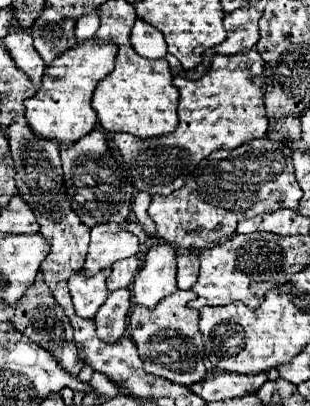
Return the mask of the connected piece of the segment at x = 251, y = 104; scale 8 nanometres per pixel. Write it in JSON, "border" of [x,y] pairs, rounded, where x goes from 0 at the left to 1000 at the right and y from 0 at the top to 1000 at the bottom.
{"border":[[[823,118],[777,123],[752,138],[694,133],[687,163],[648,197],[558,192],[584,241],[577,241],[577,310],[565,325],[519,340],[442,340],[423,330],[358,330],[365,360],[384,369],[410,414],[435,429],[442,468],[481,478],[552,478],[590,458],[590,438],[648,394],[661,394],[687,369],[758,369],[765,360],[855,340],[861,291],[855,291],[855,192],[848,192],[848,143]]]}

